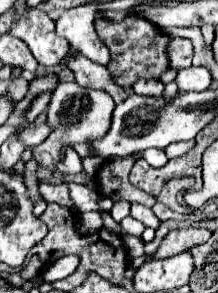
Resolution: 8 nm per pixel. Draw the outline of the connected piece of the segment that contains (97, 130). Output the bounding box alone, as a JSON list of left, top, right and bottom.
[33,82,115,172]

